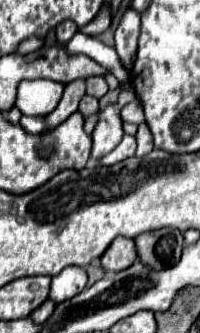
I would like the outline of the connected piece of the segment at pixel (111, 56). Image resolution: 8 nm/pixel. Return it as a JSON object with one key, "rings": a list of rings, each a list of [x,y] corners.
{"rings":[[[76,34],[68,44],[66,44],[66,50],[70,54],[84,54],[88,58],[92,58],[94,62],[98,62],[100,66],[108,68],[118,80],[120,84],[128,80],[128,72],[122,68],[120,60],[118,60],[118,54],[114,48],[102,44],[98,38],[94,36],[86,36],[86,34]]]}

